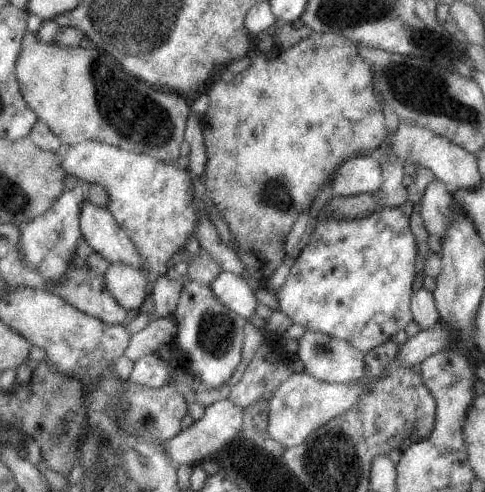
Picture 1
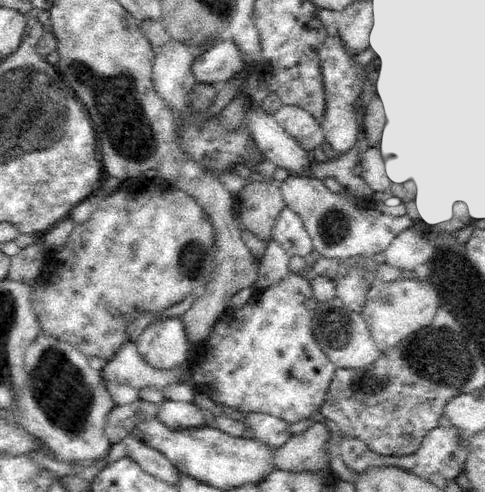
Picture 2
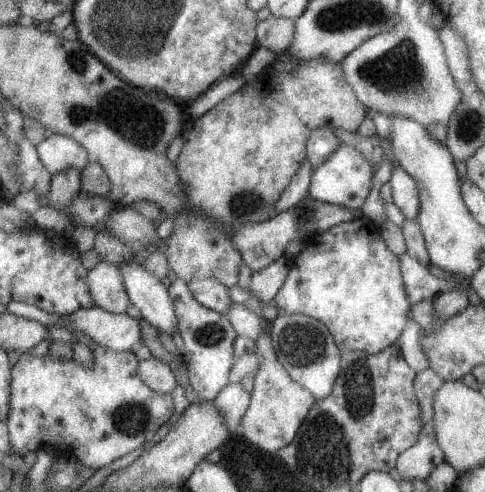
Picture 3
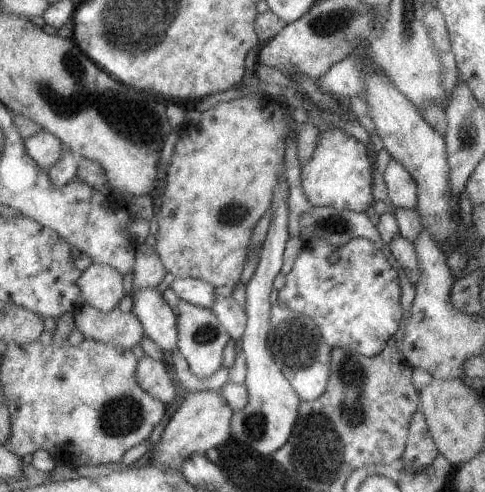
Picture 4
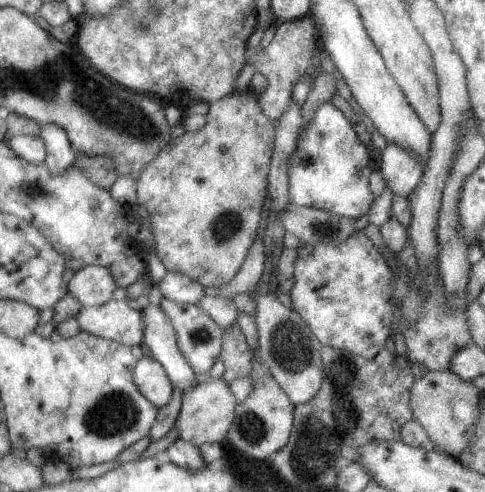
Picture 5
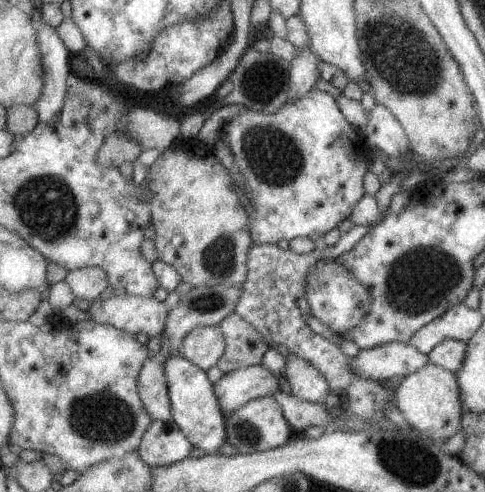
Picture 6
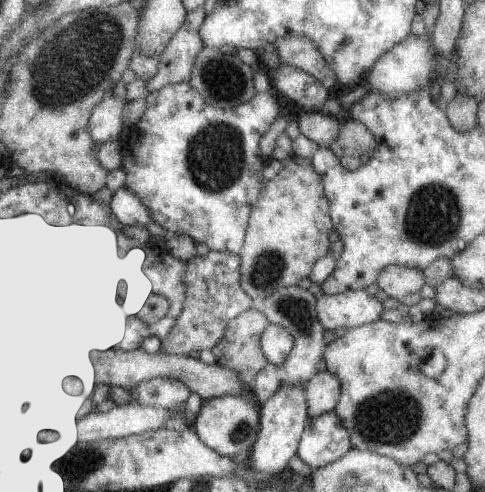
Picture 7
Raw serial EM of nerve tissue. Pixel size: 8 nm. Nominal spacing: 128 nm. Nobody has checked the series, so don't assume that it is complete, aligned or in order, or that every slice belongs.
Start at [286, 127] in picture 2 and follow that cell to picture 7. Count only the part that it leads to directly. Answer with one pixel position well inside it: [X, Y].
[396, 281]

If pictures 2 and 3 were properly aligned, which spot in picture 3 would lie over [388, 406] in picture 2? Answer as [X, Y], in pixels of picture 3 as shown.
[385, 409]

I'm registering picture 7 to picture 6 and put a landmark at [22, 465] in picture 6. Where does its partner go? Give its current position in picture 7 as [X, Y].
[462, 465]

